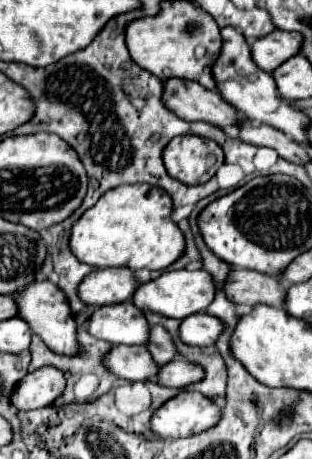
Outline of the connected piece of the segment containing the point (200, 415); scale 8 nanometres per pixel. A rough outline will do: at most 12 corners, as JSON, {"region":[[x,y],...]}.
{"region":[[180,391],[150,417],[158,437],[190,437],[218,421],[198,391]]}

